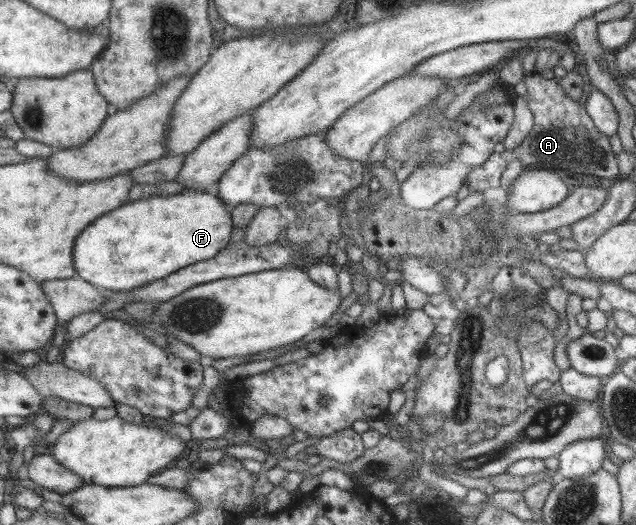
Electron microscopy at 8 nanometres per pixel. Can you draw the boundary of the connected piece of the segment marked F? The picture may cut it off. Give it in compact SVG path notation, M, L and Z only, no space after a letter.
M185 190L176 195L160 195L128 202L98 218L79 235L74 248L77 276L106 291L129 292L156 279L164 279L170 273L176 273L199 261L212 259L228 246L233 229L228 209L214 190Z

